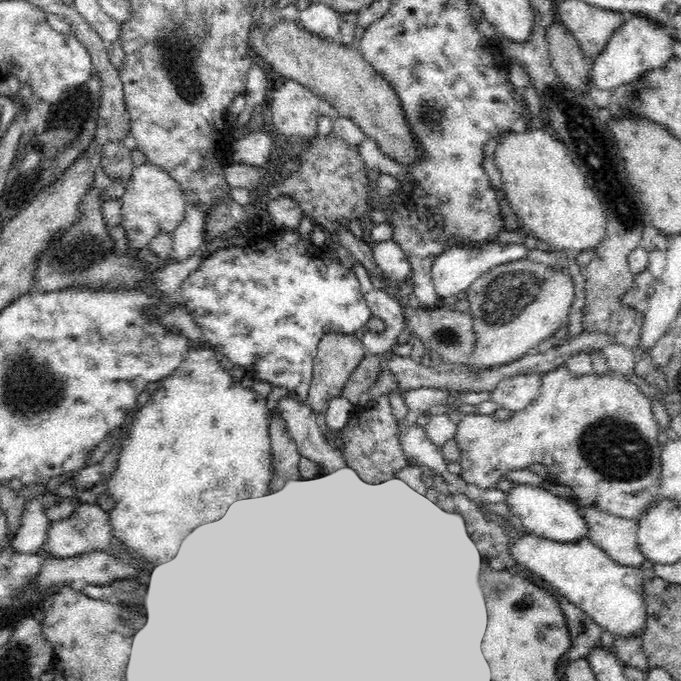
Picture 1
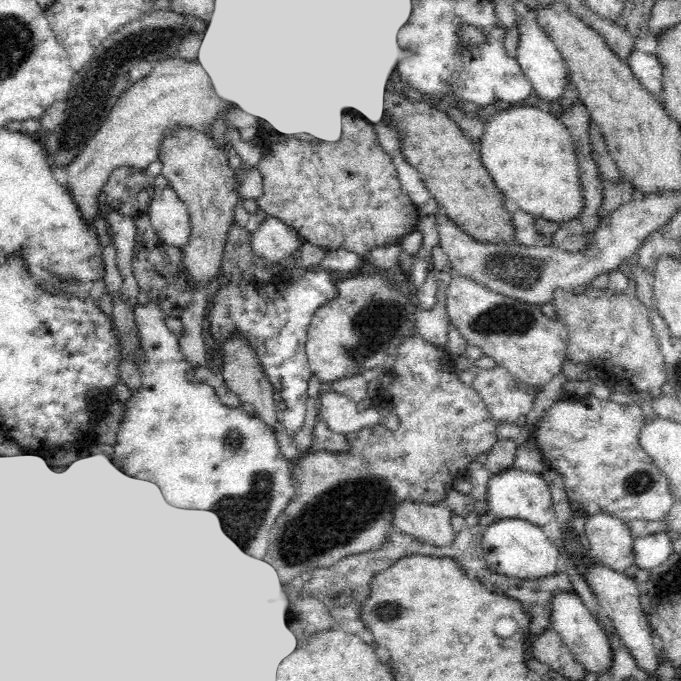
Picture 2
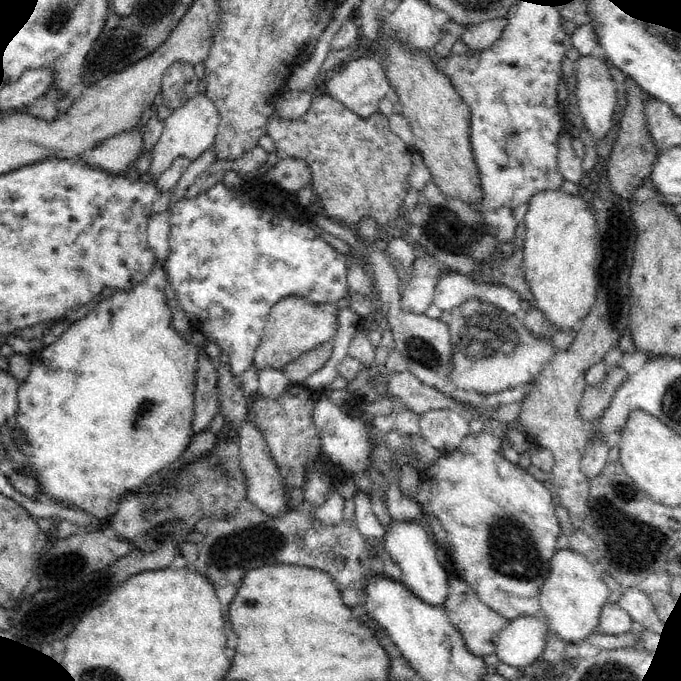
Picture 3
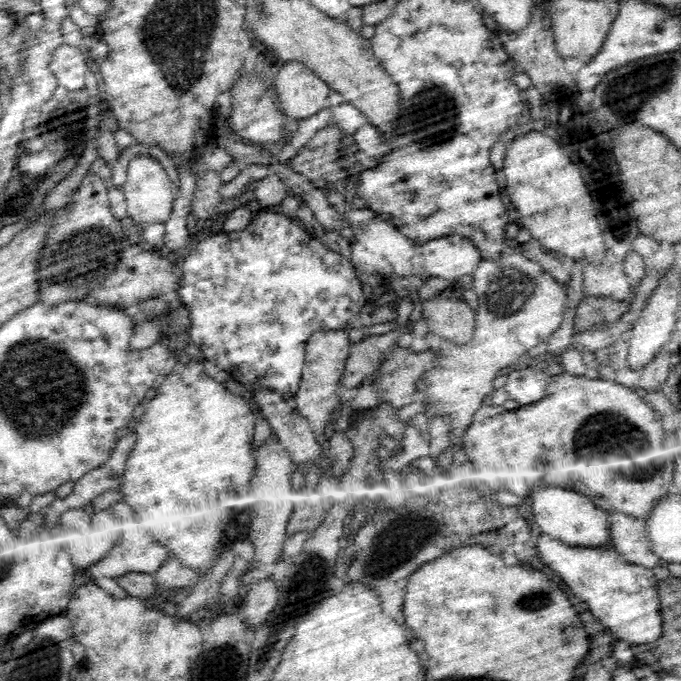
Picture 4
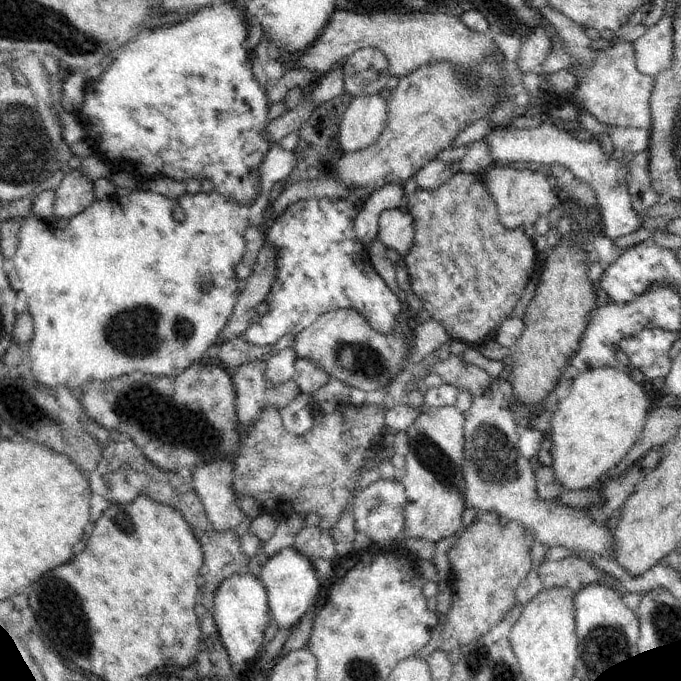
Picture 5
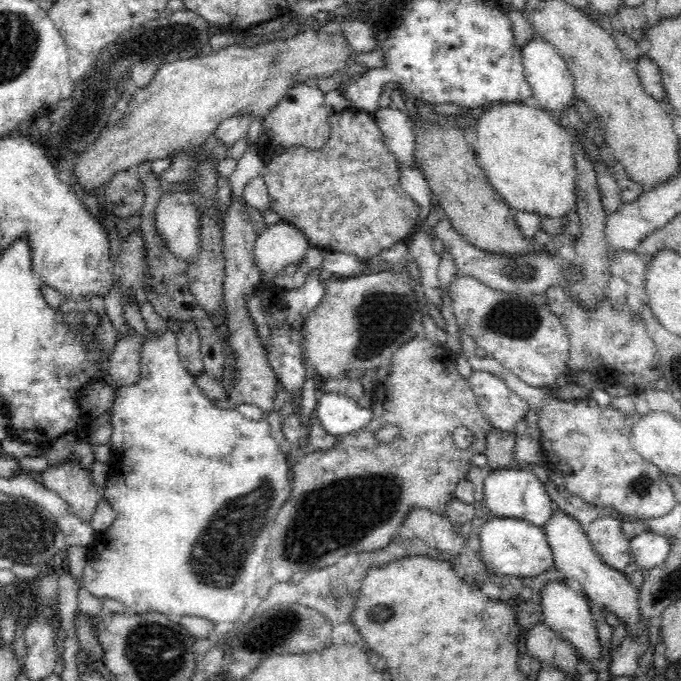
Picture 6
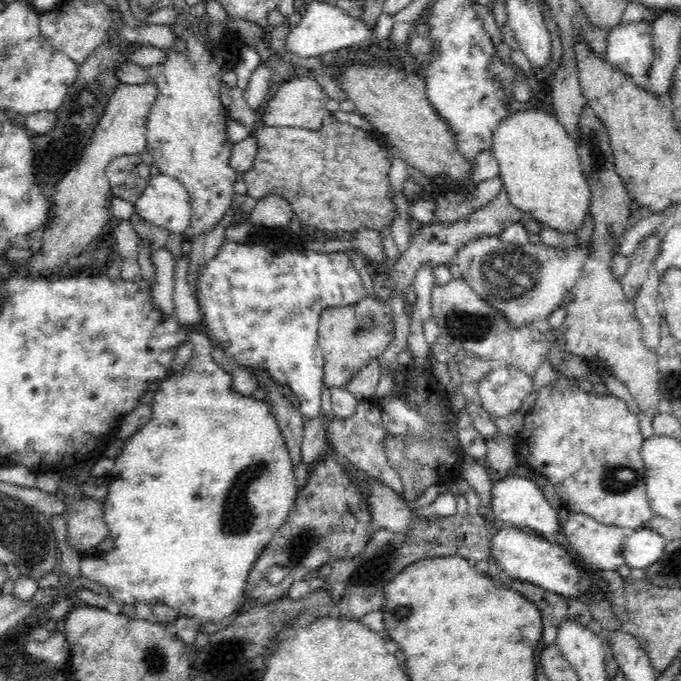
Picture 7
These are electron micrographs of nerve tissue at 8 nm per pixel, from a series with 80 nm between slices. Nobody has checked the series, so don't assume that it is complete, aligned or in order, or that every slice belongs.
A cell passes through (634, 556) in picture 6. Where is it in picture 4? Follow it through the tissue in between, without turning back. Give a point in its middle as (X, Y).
(676, 529)

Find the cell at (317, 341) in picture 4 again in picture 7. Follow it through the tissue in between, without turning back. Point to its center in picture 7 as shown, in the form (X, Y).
(346, 338)

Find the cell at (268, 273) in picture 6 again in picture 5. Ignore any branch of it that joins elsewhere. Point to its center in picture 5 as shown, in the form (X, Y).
(396, 231)

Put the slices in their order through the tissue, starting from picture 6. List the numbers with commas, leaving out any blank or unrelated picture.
6, 2, 5, 7, 3, 1, 4

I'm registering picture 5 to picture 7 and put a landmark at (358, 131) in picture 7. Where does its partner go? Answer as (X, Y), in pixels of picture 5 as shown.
(526, 260)

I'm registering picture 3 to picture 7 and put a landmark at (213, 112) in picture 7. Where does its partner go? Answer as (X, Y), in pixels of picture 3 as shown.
(283, 61)

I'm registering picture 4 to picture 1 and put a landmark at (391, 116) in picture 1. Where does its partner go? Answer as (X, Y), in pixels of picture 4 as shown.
(397, 110)

